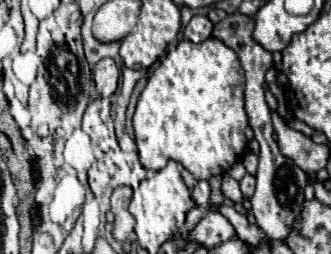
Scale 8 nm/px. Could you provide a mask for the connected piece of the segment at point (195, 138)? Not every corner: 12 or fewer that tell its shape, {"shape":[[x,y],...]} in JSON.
{"shape":[[181,40],[137,100],[141,166],[197,180],[247,148],[237,54]]}

